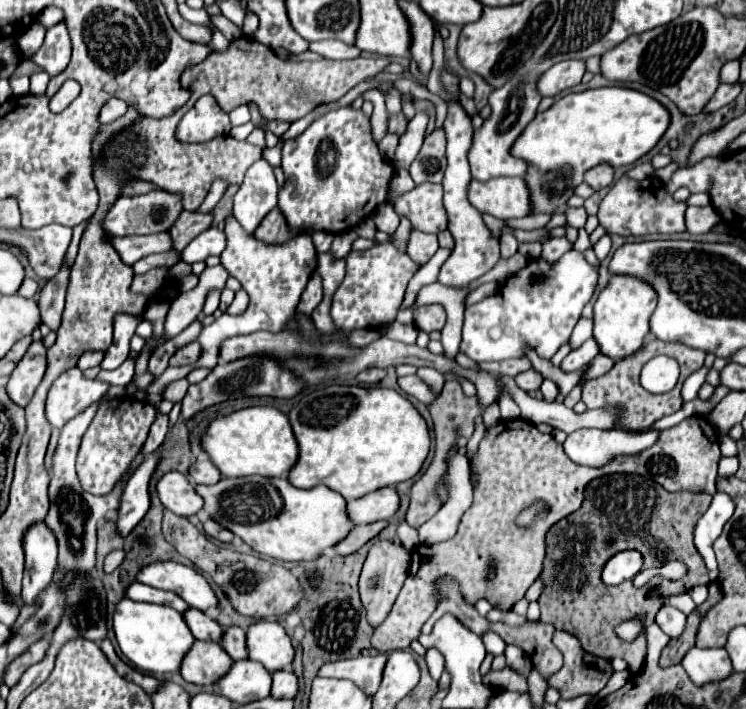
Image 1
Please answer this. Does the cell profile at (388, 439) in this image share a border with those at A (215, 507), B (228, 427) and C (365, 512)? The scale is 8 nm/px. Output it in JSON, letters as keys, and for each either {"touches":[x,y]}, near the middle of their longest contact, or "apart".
{"A":{"touches":[316,486]},"B":{"touches":[296,441]},"C":{"touches":[371,492]}}

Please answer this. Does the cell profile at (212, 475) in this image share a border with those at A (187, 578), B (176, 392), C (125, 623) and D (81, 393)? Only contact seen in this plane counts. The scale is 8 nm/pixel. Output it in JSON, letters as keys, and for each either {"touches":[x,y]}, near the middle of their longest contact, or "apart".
{"A":"apart","B":"apart","C":"apart","D":"apart"}

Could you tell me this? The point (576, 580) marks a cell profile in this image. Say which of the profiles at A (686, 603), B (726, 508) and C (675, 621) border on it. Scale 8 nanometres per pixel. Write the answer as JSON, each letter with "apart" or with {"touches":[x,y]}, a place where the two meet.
{"A":{"touches":[674,595]},"B":{"touches":[695,543]},"C":{"touches":[657,612]}}

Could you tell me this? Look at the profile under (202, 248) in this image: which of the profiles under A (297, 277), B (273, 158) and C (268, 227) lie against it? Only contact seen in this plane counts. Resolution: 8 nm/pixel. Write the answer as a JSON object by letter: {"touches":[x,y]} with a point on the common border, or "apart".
{"A":{"touches":[224,241]},"B":"apart","C":"apart"}

